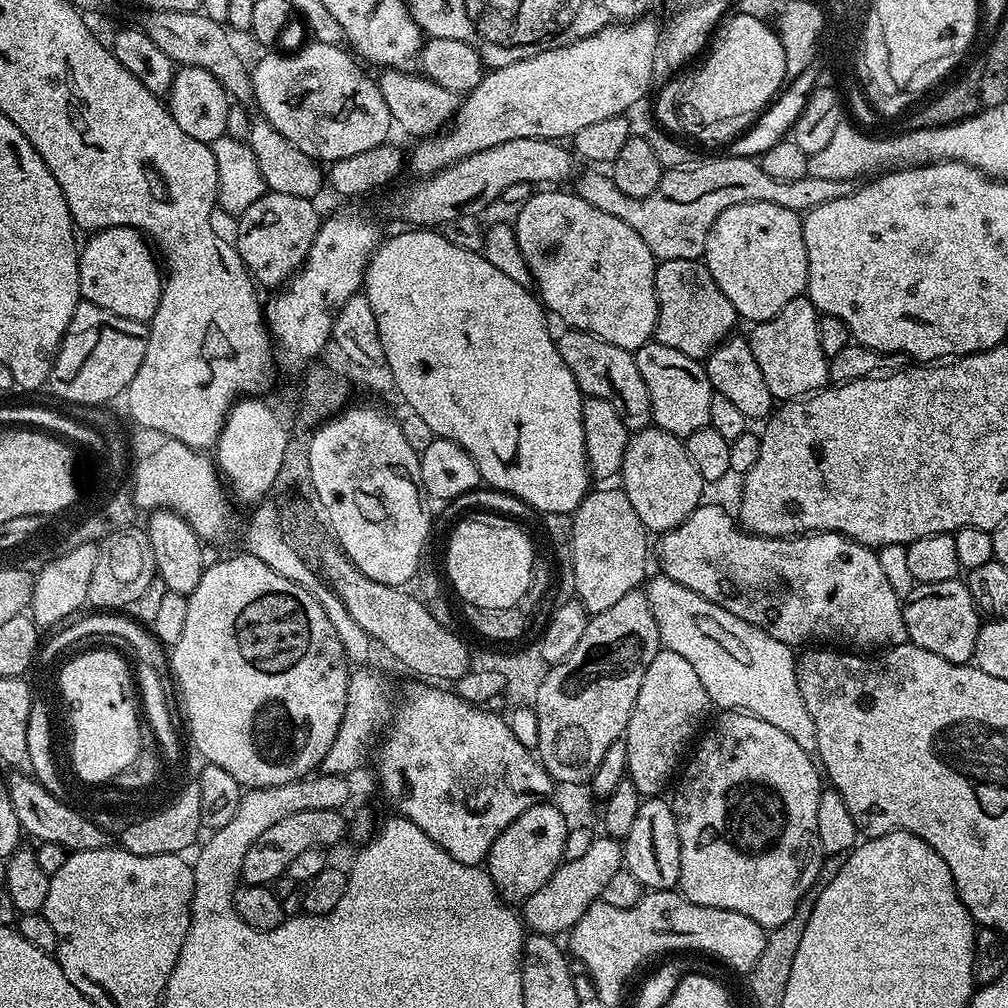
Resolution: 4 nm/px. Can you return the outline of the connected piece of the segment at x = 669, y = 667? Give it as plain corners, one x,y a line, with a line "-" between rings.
669,648
654,654
654,662
646,666
642,686
638,686
638,698
634,702
626,733
630,778
641,797
659,797
668,779
677,775
690,745
701,731
700,723
708,708
710,701
706,686
702,686
694,666
690,666
682,654
674,654
674,650

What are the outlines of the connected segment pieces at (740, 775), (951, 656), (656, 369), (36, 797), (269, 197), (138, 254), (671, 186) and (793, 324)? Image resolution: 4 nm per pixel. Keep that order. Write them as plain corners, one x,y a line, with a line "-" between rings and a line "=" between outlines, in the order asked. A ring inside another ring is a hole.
724,710
719,715
712,729
699,737
692,761
690,756
678,776
680,785
674,799
680,839
678,888
692,904
734,910
771,930
789,920
802,894
810,890
820,873
818,798
822,772
810,753
802,750
790,734
782,734
778,726
739,710
=
963,579
916,584
911,594
903,597
902,603
911,643
922,646
922,650
930,650
930,654
938,654
938,658
946,658
946,662
966,664
972,660
982,627
982,616
=
655,342
643,344
634,355
638,374
642,374
646,390
650,390
652,424
655,427
681,438
687,438
699,428
709,427
710,402
714,393
708,369
701,361
682,354
682,350
670,350
670,346
=
31,775
16,776
8,784
8,793
14,806
21,829
33,836
36,842
58,842
58,846
68,849
69,853
82,850
98,850
105,847
106,833
89,819
84,812
73,808
55,797
=
265,191
247,210
239,213
234,243
242,262
257,285
279,289
300,271
318,234
322,215
315,203
295,194
=
127,226
103,228
87,239
78,252
81,297
87,303
102,306
102,310
110,310
110,314
150,322
158,310
162,268
152,257
149,241
137,229
=
731,154
716,156
713,160
693,163
686,168
669,168
661,171
658,186
646,198
630,198
618,190
611,175
604,170
581,171
574,180
574,191
590,206
622,218
646,246
653,256
661,260
700,260
704,254
704,243
722,210
746,202
774,202
774,206
786,206
786,210
798,213
809,212
834,198
847,196
850,184
847,180
818,178
806,175
797,180
770,178
766,170
755,159
=
807,295
794,298
782,306
782,310
774,318
761,320
751,325
752,333
746,339
750,350
754,350
754,358
758,361
758,370
762,370
762,378
770,390
773,401
787,402
803,398
813,392
820,391
829,383
828,362
830,357
822,354
822,346
818,343
818,322
821,313
808,301

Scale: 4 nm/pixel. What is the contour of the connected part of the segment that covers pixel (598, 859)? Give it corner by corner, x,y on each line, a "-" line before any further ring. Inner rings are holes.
607,834
597,835
590,842
586,854
582,858
573,860
564,860
556,867
554,874
535,894
530,894
522,905
522,920
525,925
532,927
533,933
541,936
559,937
561,934
567,934
572,931
573,926
590,910
590,906
601,899
614,874
622,870
624,862
624,850
621,841
612,839

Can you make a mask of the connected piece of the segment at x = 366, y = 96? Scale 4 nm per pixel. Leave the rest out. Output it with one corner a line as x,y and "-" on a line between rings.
308,42
305,48
289,56
264,56
256,68
254,64
251,69
252,100
260,107
259,115
268,120
282,138
318,162
341,160
350,158
350,154
362,154
362,150
374,150
374,146
389,139
388,131
394,128
392,115
386,110
386,101
375,79
360,69
361,61
351,51
344,50
338,44

